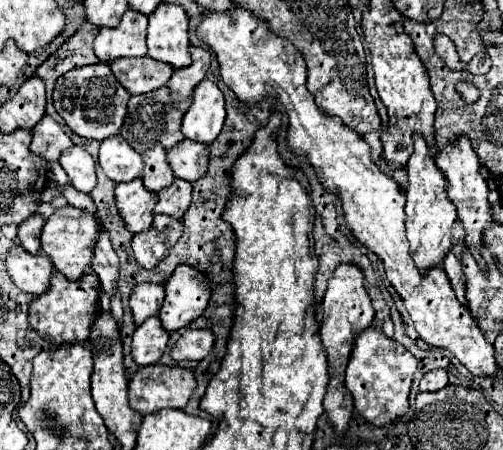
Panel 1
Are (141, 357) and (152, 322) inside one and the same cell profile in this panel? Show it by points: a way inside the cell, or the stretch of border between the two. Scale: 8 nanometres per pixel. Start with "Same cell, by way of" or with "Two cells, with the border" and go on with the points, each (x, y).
Same cell, by way of (145, 340)

